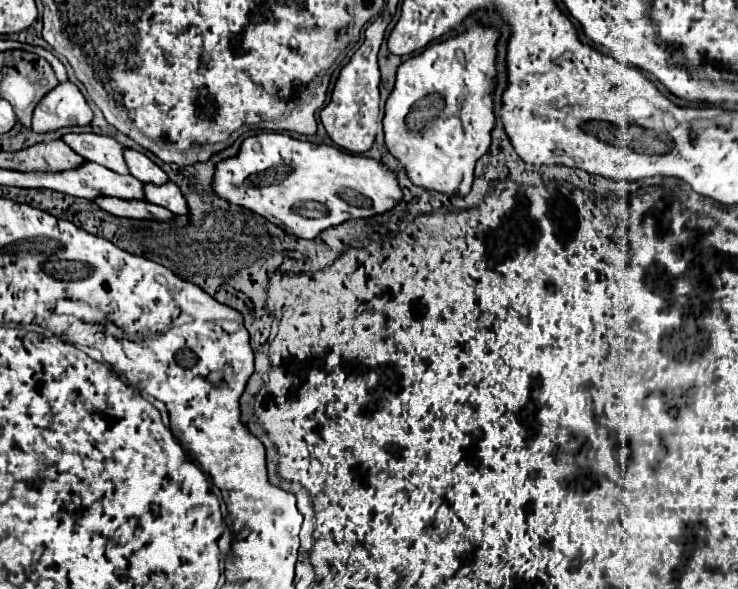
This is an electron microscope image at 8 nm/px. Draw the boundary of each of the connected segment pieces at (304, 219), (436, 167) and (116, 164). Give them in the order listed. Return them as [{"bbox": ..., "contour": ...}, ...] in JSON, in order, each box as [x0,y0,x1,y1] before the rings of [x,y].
[{"bbox":[214,133,404,239],"contour":[[[260,133],[252,135],[242,143],[242,149],[236,157],[222,161],[216,167],[214,191],[230,203],[238,203],[270,223],[282,227],[290,235],[302,239],[314,239],[324,229],[336,227],[350,219],[370,219],[392,211],[404,197],[396,173],[386,169],[380,161],[370,157],[352,155],[332,145],[316,145],[310,141],[298,141],[286,133]]]},{"bbox":[384,25,500,195],"contour":[[[472,25],[464,33],[428,45],[420,55],[398,67],[396,85],[386,101],[384,135],[390,153],[408,171],[414,185],[446,195],[466,195],[472,187],[474,163],[488,153],[492,143],[494,89],[496,89],[496,41],[500,31],[490,25]]]},{"bbox":[64,133,130,175],"contour":[[[68,133],[64,135],[64,143],[84,159],[98,163],[114,173],[120,175],[130,173],[124,161],[124,145],[120,145],[112,137],[94,133]]]}]

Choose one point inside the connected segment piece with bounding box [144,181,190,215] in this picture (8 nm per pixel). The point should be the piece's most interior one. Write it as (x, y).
(169, 196)

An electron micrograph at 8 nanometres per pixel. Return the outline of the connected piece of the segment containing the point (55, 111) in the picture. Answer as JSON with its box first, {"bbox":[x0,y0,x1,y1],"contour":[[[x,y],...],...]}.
{"bbox":[32,81,92,133],"contour":[[[70,81],[60,83],[42,103],[38,103],[32,119],[32,129],[36,133],[50,133],[62,127],[86,127],[92,123],[92,109],[88,107],[84,95]]]}

